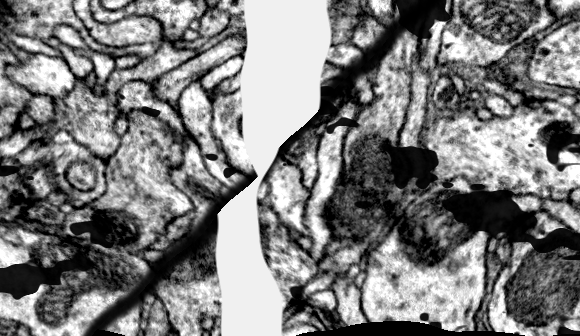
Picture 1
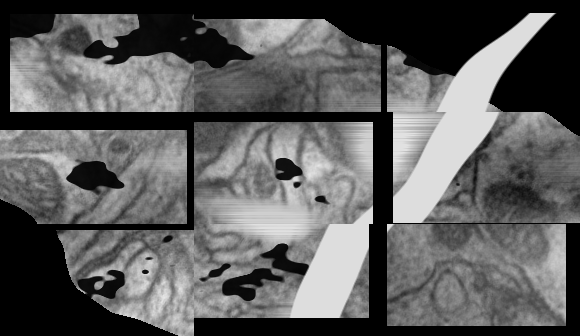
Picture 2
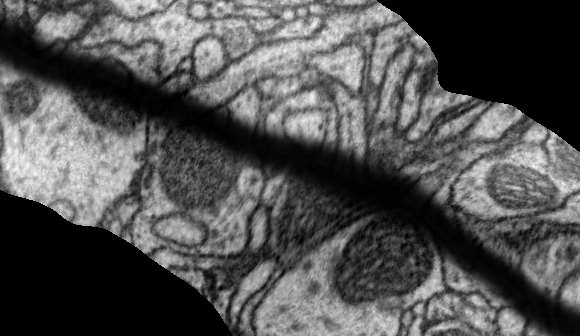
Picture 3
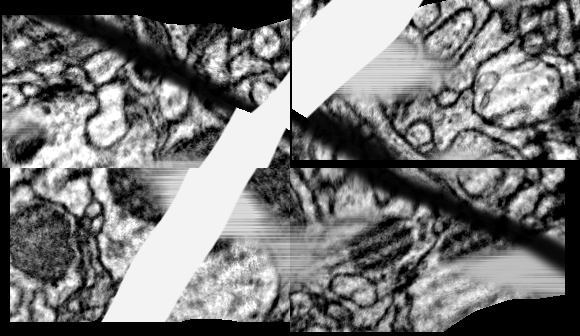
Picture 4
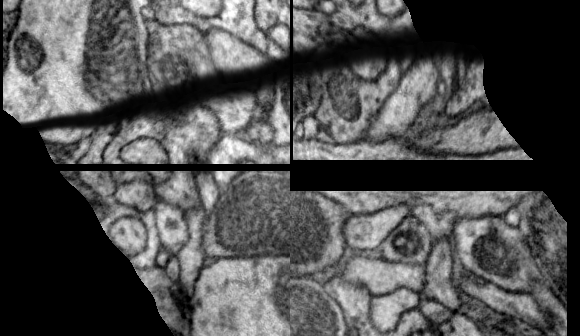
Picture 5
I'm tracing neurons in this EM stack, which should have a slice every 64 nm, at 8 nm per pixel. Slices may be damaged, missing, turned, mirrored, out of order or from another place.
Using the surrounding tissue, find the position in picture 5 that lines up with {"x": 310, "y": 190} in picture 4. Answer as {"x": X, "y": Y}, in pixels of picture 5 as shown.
{"x": 264, "y": 145}

